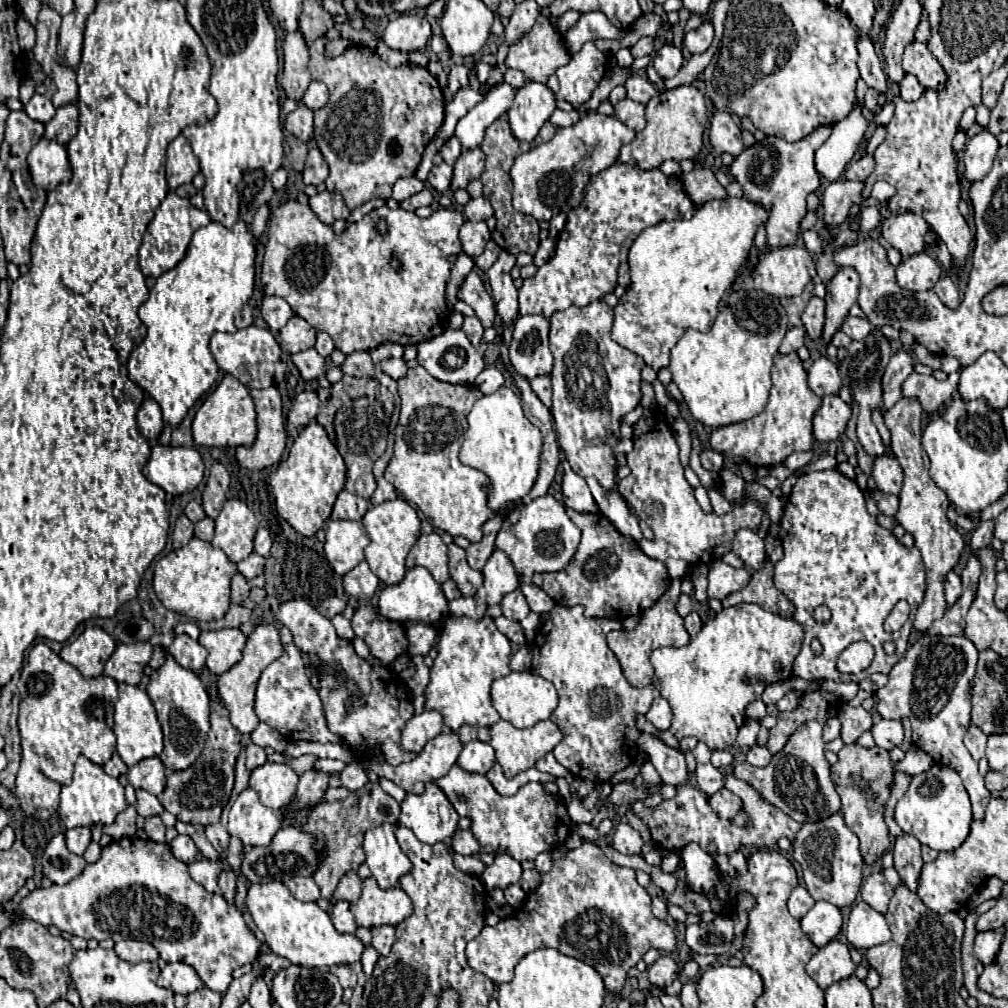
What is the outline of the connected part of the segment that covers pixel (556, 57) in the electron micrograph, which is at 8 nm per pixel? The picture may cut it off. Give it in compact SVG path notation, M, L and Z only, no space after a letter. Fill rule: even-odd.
M537 16L535 26L517 44L509 48L505 68L517 68L529 82L545 84L561 66L569 64L571 54L559 30L545 16Z

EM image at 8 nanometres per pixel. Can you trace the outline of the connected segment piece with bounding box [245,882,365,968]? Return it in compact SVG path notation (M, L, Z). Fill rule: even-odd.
M283 882L251 884L247 890L245 906L257 930L263 934L265 944L277 956L287 958L291 964L305 968L355 964L361 960L361 954L365 952L365 946L357 936L337 932L325 910L321 910L315 902L301 902L293 898L293 894L287 890Z

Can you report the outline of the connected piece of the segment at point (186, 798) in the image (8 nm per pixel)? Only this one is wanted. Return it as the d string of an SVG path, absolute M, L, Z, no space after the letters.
M221 708L219 712L211 712L211 730L209 730L209 738L205 744L205 750L201 754L201 758L189 766L189 770L181 770L181 772L167 772L167 786L165 790L157 796L159 802L163 804L165 810L169 810L179 822L187 822L187 824L215 824L221 818L221 810L227 804L229 796L231 796L231 788L233 788L233 760L237 760L237 754L241 750L241 734L237 732L237 728L229 722L229 712L225 708Z

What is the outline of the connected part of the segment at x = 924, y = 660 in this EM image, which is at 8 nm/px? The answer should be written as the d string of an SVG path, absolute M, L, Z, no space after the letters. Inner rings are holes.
M923 634L905 652L889 672L889 682L877 690L877 712L883 718L909 718L913 744L927 752L935 764L957 770L963 786L971 796L973 818L981 820L989 804L989 790L977 772L977 762L963 746L963 736L971 724L971 682L977 666L977 648L965 636L931 636Z

